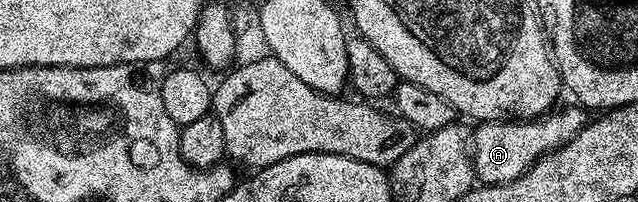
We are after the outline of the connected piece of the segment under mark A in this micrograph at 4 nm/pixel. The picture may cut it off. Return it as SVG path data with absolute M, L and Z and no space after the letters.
M572 105L554 108L539 118L477 122L471 130L471 153L476 181L487 186L507 184L523 176L523 172L532 168L543 155L570 142L587 125L586 111L580 105Z

